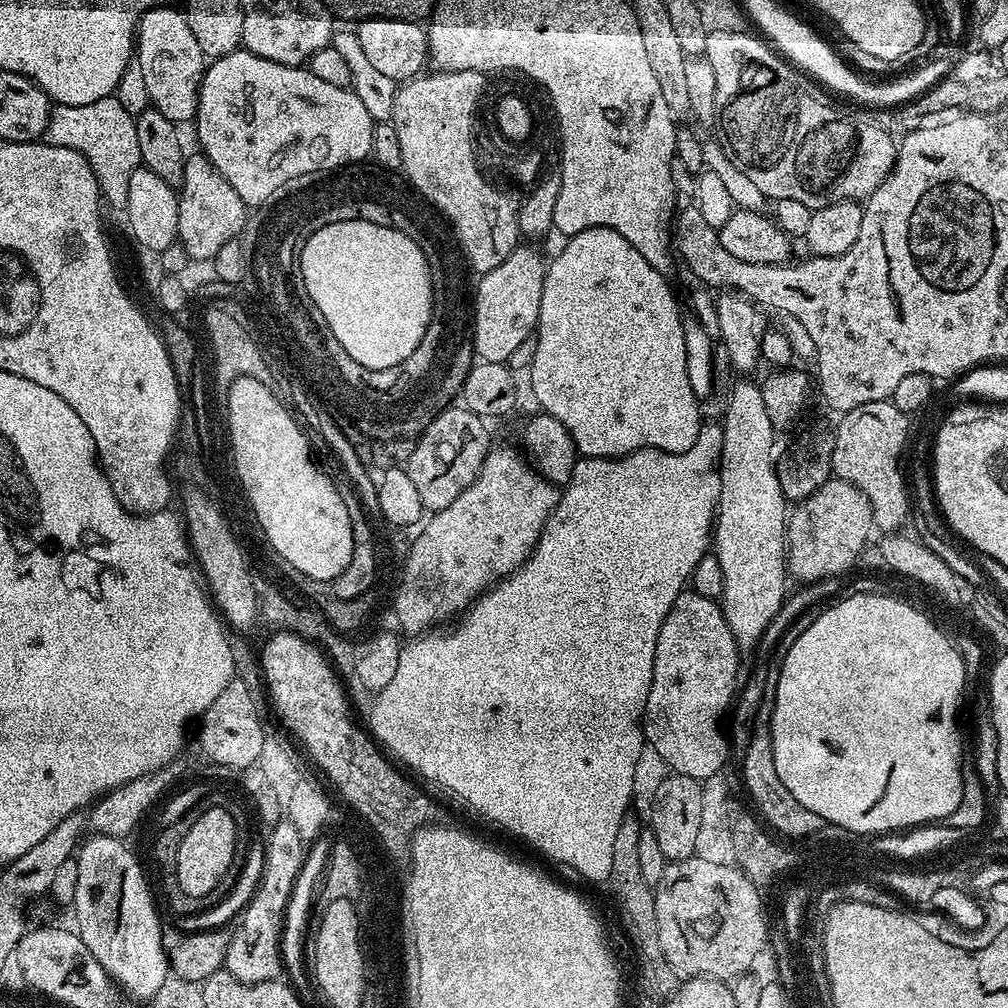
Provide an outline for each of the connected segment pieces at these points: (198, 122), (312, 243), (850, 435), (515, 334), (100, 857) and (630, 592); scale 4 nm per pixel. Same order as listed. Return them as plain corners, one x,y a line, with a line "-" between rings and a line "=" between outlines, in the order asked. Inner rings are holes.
237,50
215,57
205,67
194,126
196,140
200,143
199,151
216,167
218,174
238,190
238,198
242,198
244,205
252,209
269,203
264,196
272,200
268,192
284,180
284,172
292,172
292,176
300,180
311,172
330,172
328,164
337,167
341,161
355,160
356,156
367,161
372,151
374,122
351,87
330,86
322,82
322,78
314,78
307,67
282,66
266,58
258,58
252,52
=
334,222
309,237
301,250
300,264
308,296
355,362
370,368
392,367
414,353
420,332
427,325
428,287
432,282
426,258
410,237
374,222
=
891,399
879,400
878,402
866,402
862,406
854,406
854,410
843,413
839,417
840,425
834,428
834,435
832,438
832,471
834,473
835,479
837,480
848,480
852,485
858,490
862,490
862,494
870,502
872,507
872,523
877,529
888,528
884,530
900,530
904,524
904,519
908,516
908,490
910,494
910,488
904,485
904,476
900,473
900,455
904,452
904,443
909,443
910,431
908,432
908,420
909,417
902,411
898,410
898,406
894,406
=
517,246
502,266
494,266
494,270
483,273
475,281
474,352
481,361
505,363
514,349
535,333
536,323
540,321
545,271
546,260
540,257
538,249
=
92,834
79,845
75,857
78,866
78,894
74,905
74,924
80,941
88,947
90,954
94,954
94,958
98,958
100,965
118,985
119,991
121,988
126,995
148,1002
154,994
158,994
158,986
162,986
170,974
170,956
166,944
164,948
164,936
160,933
160,916
152,901
154,892
146,889
144,880
140,877
140,871
145,865
124,844
127,843
123,839
114,836
=
704,422
700,425
700,433
694,446
690,446
690,450
685,452
643,448
628,456
618,456
615,460
593,456
577,459
572,476
563,485
556,509
550,514
530,559
517,572
510,573
499,584
492,585
455,621
456,629
453,632
443,636
440,630
432,630
409,639
412,641
409,644
407,641
401,647
398,670
394,670
394,678
390,678
390,686
383,688
371,701
372,713
368,716
372,723
371,735
405,769
413,768
422,779
453,792
458,799
465,800
478,815
501,824
506,831
521,836
526,843
533,844
550,859
573,868
578,875
585,876
588,880
608,880
614,858
614,838
618,834
618,826
626,819
627,812
624,811
627,810
628,803
632,800
632,791
636,788
636,767
640,764
640,755
646,752
644,707
654,674
654,650
658,642
658,630
662,630
662,622
666,614
670,614
670,606
674,606
681,592
685,591
687,584
684,583
699,566
704,551
707,548
709,551
710,548
716,506
720,502
718,465
722,454
723,433
724,429
719,423

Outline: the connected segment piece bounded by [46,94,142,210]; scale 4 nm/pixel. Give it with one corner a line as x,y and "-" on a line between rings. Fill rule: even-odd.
116,95
98,98
98,102
86,102
86,106
56,104
48,116
47,143
78,150
94,170
100,194
105,205
127,209
130,198
130,177
142,161
138,150
136,117
126,114

